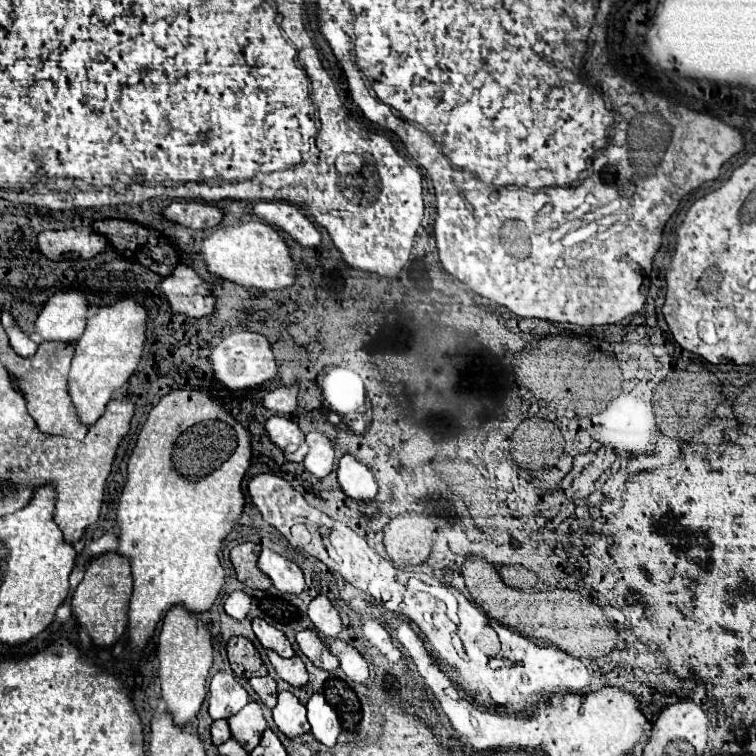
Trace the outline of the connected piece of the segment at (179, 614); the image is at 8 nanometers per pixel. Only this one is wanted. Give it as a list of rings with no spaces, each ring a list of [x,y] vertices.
[[[173,606],[163,618],[157,650],[159,650],[159,680],[163,700],[169,712],[175,716],[175,722],[187,724],[199,714],[199,708],[207,694],[207,676],[213,666],[211,632],[203,622],[195,618],[195,614],[191,614],[181,606]]]

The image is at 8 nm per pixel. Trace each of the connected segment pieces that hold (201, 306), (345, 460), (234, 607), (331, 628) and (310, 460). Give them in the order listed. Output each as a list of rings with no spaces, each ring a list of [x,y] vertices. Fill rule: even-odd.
[[[179,264],[169,278],[163,278],[161,290],[167,296],[173,312],[191,318],[203,318],[211,314],[217,302],[209,284],[185,264]]]
[[[345,454],[339,460],[337,478],[343,488],[343,492],[353,500],[371,500],[377,494],[377,480],[373,476],[373,470],[359,462],[353,454]]]
[[[233,592],[225,600],[225,612],[235,620],[243,620],[247,616],[249,608],[251,608],[251,596],[247,596],[245,592]]]
[[[319,594],[311,604],[309,604],[309,618],[311,622],[315,624],[315,628],[327,636],[327,638],[335,638],[341,628],[343,628],[343,622],[341,622],[341,616],[339,616],[339,610],[331,604],[331,600],[323,594]]]
[[[309,432],[307,434],[307,444],[309,444],[309,454],[303,460],[305,468],[311,474],[315,474],[317,478],[325,478],[335,468],[333,442],[319,432]]]

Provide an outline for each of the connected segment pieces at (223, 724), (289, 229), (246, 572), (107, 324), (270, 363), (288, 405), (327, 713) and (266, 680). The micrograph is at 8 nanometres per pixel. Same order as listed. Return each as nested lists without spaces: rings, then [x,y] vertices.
[[[227,720],[213,722],[213,726],[211,726],[211,740],[213,740],[213,744],[219,746],[219,744],[223,744],[229,738],[231,738],[231,730],[229,730]]]
[[[259,202],[253,210],[263,222],[273,224],[275,228],[293,236],[301,246],[311,248],[319,246],[321,232],[319,228],[293,204],[289,202]]]
[[[245,542],[239,544],[231,550],[231,562],[235,566],[237,578],[249,586],[249,588],[257,588],[257,590],[267,590],[271,588],[271,580],[269,576],[265,576],[259,568],[257,568],[257,556],[261,554],[261,546],[253,544],[253,542]]]
[[[131,298],[103,306],[87,320],[87,328],[77,342],[69,370],[69,396],[85,426],[91,426],[103,416],[111,394],[119,390],[137,368],[145,348],[145,330],[147,310]]]
[[[235,332],[221,340],[215,348],[211,348],[211,366],[215,372],[215,378],[225,384],[229,390],[241,390],[251,386],[261,386],[263,382],[269,382],[277,376],[277,364],[271,350],[269,340],[263,334],[255,332]]]
[[[279,386],[263,398],[263,406],[275,414],[293,414],[297,410],[299,386]]]
[[[315,692],[307,702],[307,718],[311,724],[311,734],[325,744],[327,748],[335,746],[335,740],[341,732],[341,724],[337,712],[327,704],[325,696]]]
[[[267,674],[267,676],[255,676],[255,678],[251,678],[249,680],[249,684],[253,686],[253,690],[259,694],[259,698],[261,698],[261,702],[265,704],[265,706],[269,706],[269,708],[275,708],[275,704],[277,704],[277,684],[275,684],[275,680]]]

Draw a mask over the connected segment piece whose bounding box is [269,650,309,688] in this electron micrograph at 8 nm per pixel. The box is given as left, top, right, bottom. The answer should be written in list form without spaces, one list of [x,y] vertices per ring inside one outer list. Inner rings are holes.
[[[271,650],[271,652],[269,652],[269,660],[271,660],[273,668],[277,670],[277,674],[279,674],[285,682],[289,682],[291,686],[301,688],[301,686],[307,684],[309,674],[307,674],[305,664],[303,664],[303,660],[301,660],[299,656],[293,656],[293,658],[281,658],[277,652]]]

